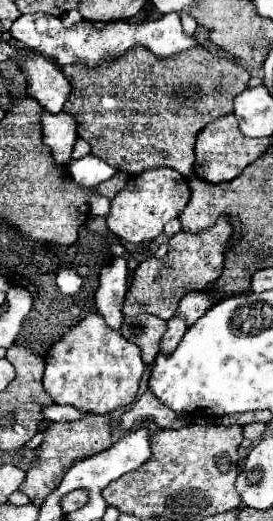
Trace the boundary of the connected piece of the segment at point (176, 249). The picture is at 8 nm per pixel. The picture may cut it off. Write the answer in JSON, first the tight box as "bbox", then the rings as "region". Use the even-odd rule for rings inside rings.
{"bbox":[122,217,232,319],"region":[[[218,217],[218,221],[212,227],[200,233],[186,233],[186,231],[176,233],[170,239],[170,249],[164,259],[148,257],[138,265],[132,285],[126,293],[126,303],[122,309],[124,315],[150,313],[160,319],[170,319],[176,313],[180,299],[186,293],[202,291],[222,275],[224,249],[230,235],[232,235],[232,225],[228,223],[226,217]],[[166,263],[170,263],[170,267],[166,267]]]}

